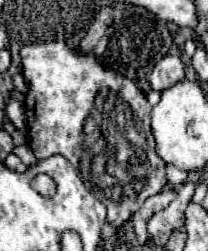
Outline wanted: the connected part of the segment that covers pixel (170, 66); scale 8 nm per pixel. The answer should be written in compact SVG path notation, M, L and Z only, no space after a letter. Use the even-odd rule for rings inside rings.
M164 56L152 70L150 74L150 86L154 90L166 90L170 86L174 86L176 82L182 82L184 80L184 64L180 60L180 56Z

